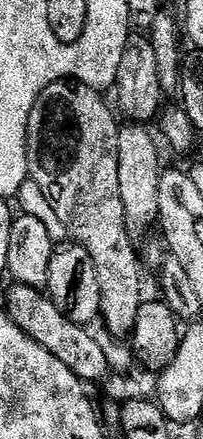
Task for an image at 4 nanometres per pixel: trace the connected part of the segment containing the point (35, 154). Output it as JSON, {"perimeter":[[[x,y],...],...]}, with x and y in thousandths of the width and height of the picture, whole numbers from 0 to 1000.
{"perimeter":[[[310,182],[300,187],[261,187],[261,191],[251,191],[236,200],[217,200],[217,210],[197,210],[197,219],[177,228],[177,246],[158,246],[158,264],[138,264],[138,374],[148,376],[148,405],[177,419],[197,419],[197,428],[217,428],[217,437],[227,440],[232,451],[241,451],[246,460],[276,474],[276,483],[296,492],[296,501],[315,501],[330,526],[340,526],[340,531],[360,535],[360,540],[369,533],[369,538],[384,540],[369,542],[379,558],[433,565],[433,574],[453,574],[453,592],[473,592],[473,620],[493,629],[493,665],[502,667],[502,713],[493,718],[498,731],[522,731],[522,743],[547,752],[552,759],[621,761],[621,765],[640,765],[655,763],[670,724],[709,686],[709,672],[700,672],[700,615],[709,617],[709,606],[690,595],[685,563],[655,551],[650,544],[640,544],[640,531],[631,528],[631,519],[621,517],[621,494],[611,492],[611,456],[591,456],[591,355],[581,353],[581,289],[591,285],[591,278],[586,271],[562,271],[567,253],[552,248],[552,241],[552,253],[542,253],[537,237],[522,235],[502,223],[517,221],[507,221],[507,216],[488,212],[488,207],[468,205],[458,196],[438,196],[438,191],[414,182]]]}

